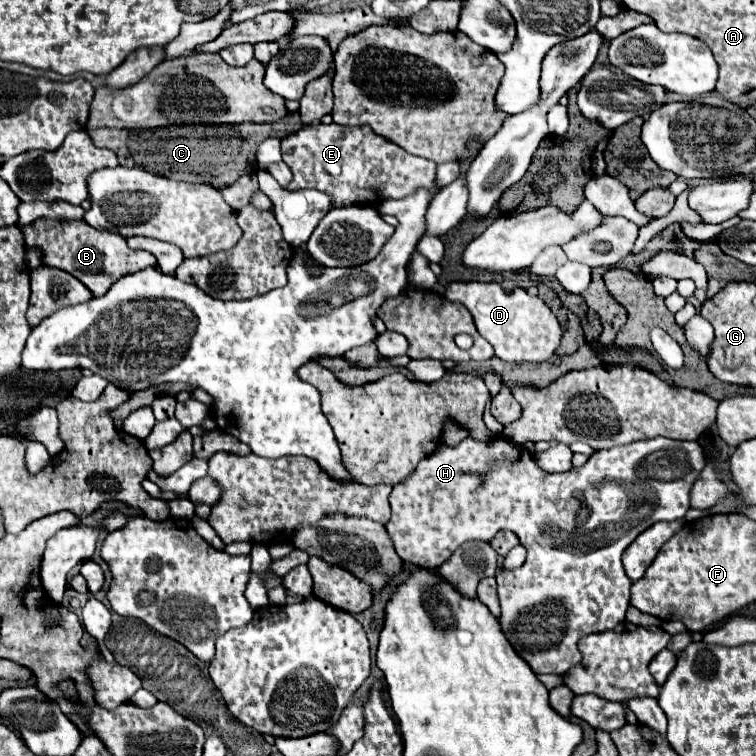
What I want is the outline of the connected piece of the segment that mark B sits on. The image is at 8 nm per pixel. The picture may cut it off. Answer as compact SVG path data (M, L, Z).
M41 218L21 228L25 234L25 242L29 250L41 252L41 262L45 266L53 266L73 274L81 280L93 296L103 296L115 280L129 272L137 272L139 268L155 266L157 260L151 252L145 250L129 250L127 240L121 234L109 230L95 230L83 220L49 220Z

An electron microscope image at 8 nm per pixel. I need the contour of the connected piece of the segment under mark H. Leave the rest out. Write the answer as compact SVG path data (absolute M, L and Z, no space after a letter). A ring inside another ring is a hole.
M467 436L459 446L441 444L431 456L427 456L425 460L421 460L421 464L417 464L417 468L409 474L409 478L405 478L401 484L393 486L393 492L389 496L393 514L391 514L391 520L385 528L387 528L387 534L393 542L393 546L395 546L395 552L401 556L401 560L411 562L411 564L422 568L435 569L440 567L463 542L490 542L499 530L515 532L519 536L521 544L527 550L527 562L521 568L501 570L497 574L497 586L499 586L497 592L499 592L499 600L501 600L501 618L499 618L499 622L501 622L501 628L503 628L505 636L509 638L509 642L517 650L517 654L521 658L525 658L525 662L529 662L529 666L533 668L535 674L559 674L559 676L563 676L569 668L573 668L575 664L581 662L581 654L577 652L577 640L581 636L587 636L587 634L593 634L593 632L603 632L603 630L613 630L619 622L625 620L631 580L625 576L625 570L621 566L623 550L643 530L647 530L655 522L671 522L671 520L681 520L685 516L685 512L689 510L691 486L697 480L697 476L701 474L703 466L705 466L705 456L703 456L703 448L699 446L699 442L683 442L683 440L671 440L671 438L651 438L651 440L643 440L643 442L617 446L617 448L611 448L611 450L597 450L581 468L573 468L565 474L547 474L545 470L541 470L535 464L531 452L521 444L513 444L511 440L505 440L503 436L493 438L493 440L477 440L477 438ZM539 604L543 604L543 610L531 610Z

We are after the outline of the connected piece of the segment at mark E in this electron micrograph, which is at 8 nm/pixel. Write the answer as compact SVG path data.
M303 126L299 132L281 140L281 152L283 162L293 172L293 180L285 186L285 190L315 188L329 192L333 196L333 206L379 204L385 198L405 198L419 186L435 190L435 162L405 152L365 126Z

